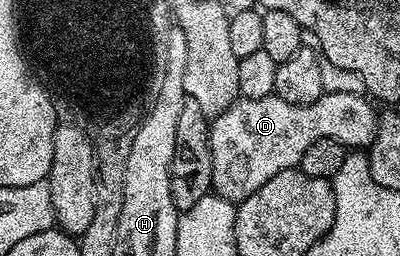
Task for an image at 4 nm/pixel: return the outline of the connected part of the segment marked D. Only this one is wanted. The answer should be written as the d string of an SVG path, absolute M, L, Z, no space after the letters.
M326 92L317 101L309 105L293 105L280 95L274 94L260 99L235 100L229 109L214 116L209 123L209 138L211 141L211 157L213 173L211 186L214 194L236 205L242 203L245 197L257 193L269 177L277 177L277 173L298 168L301 157L305 157L305 149L313 145L313 141L332 139L348 149L366 149L373 141L373 133L377 129L377 111L370 98L353 93Z

